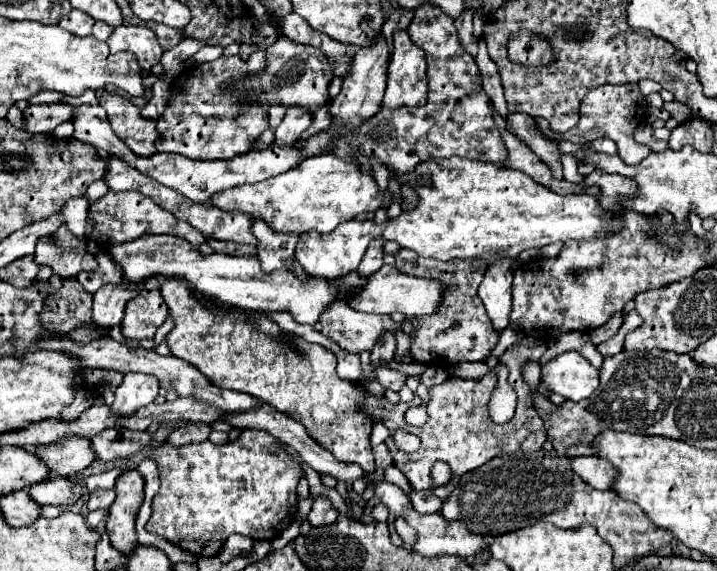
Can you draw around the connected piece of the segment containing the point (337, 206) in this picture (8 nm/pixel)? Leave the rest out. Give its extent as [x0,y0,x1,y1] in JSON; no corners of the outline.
[210,153,391,233]

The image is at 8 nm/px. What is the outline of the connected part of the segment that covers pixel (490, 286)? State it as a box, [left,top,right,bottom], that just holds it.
[479,259,513,331]

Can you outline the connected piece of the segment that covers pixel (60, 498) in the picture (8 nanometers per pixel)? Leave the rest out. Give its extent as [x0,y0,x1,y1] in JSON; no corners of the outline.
[29,477,81,505]

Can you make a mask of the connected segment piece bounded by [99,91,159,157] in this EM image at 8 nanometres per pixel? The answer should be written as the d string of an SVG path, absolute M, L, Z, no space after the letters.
M101 93L99 105L105 109L107 119L111 123L111 129L115 131L117 137L123 139L123 143L139 157L149 157L157 153L157 139L159 133L155 129L155 121L135 117L137 107L127 101L125 97L117 93Z

